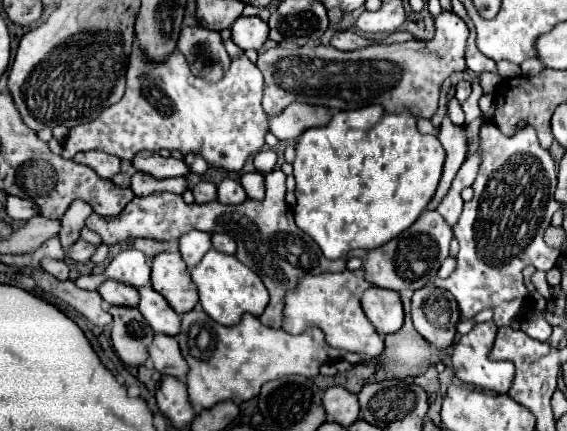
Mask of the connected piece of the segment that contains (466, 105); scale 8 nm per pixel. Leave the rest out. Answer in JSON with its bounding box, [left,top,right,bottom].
[463,80,483,122]

